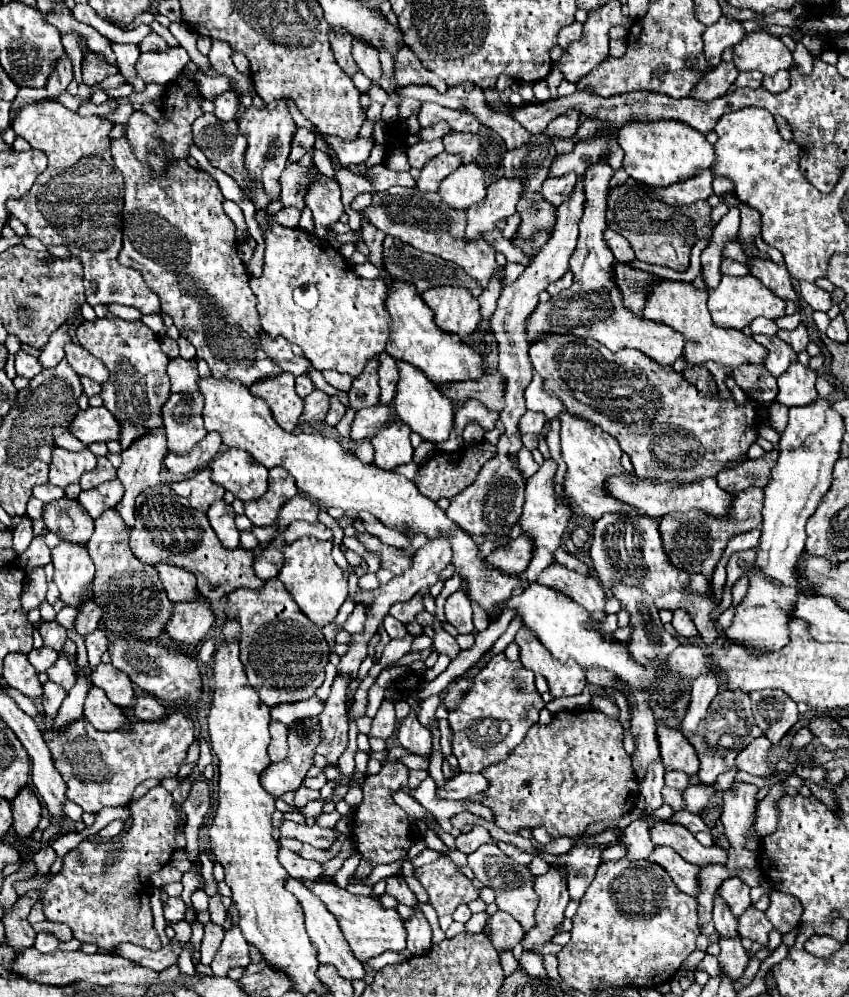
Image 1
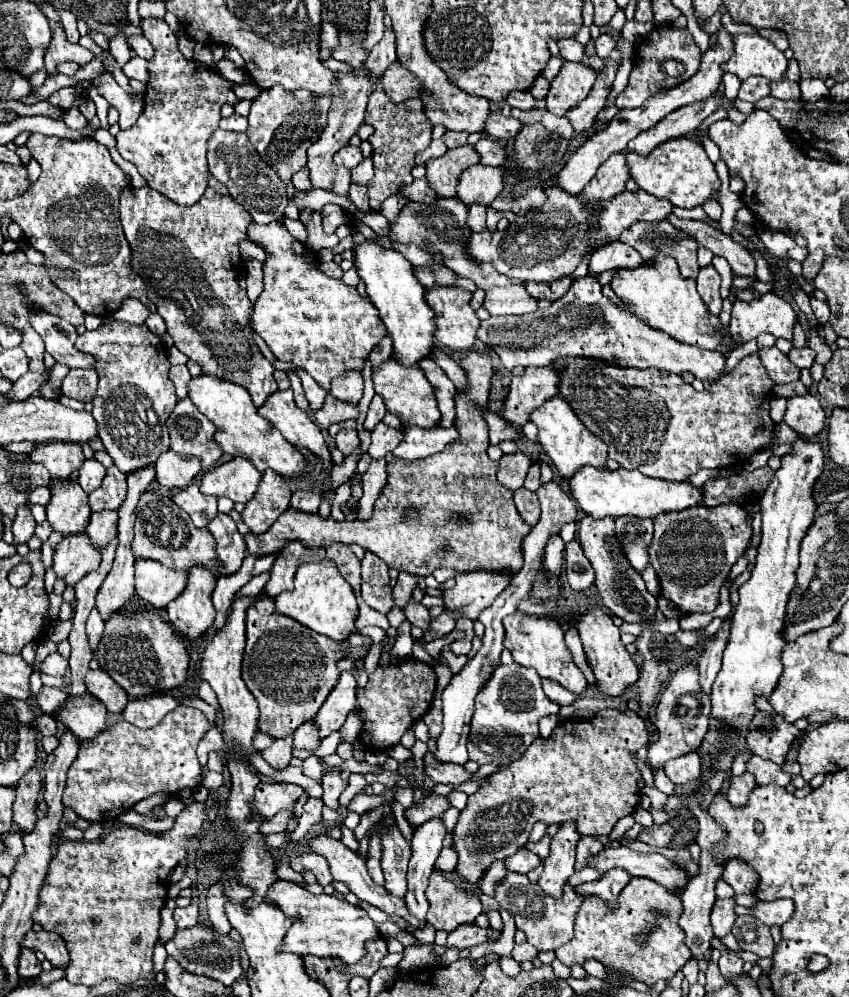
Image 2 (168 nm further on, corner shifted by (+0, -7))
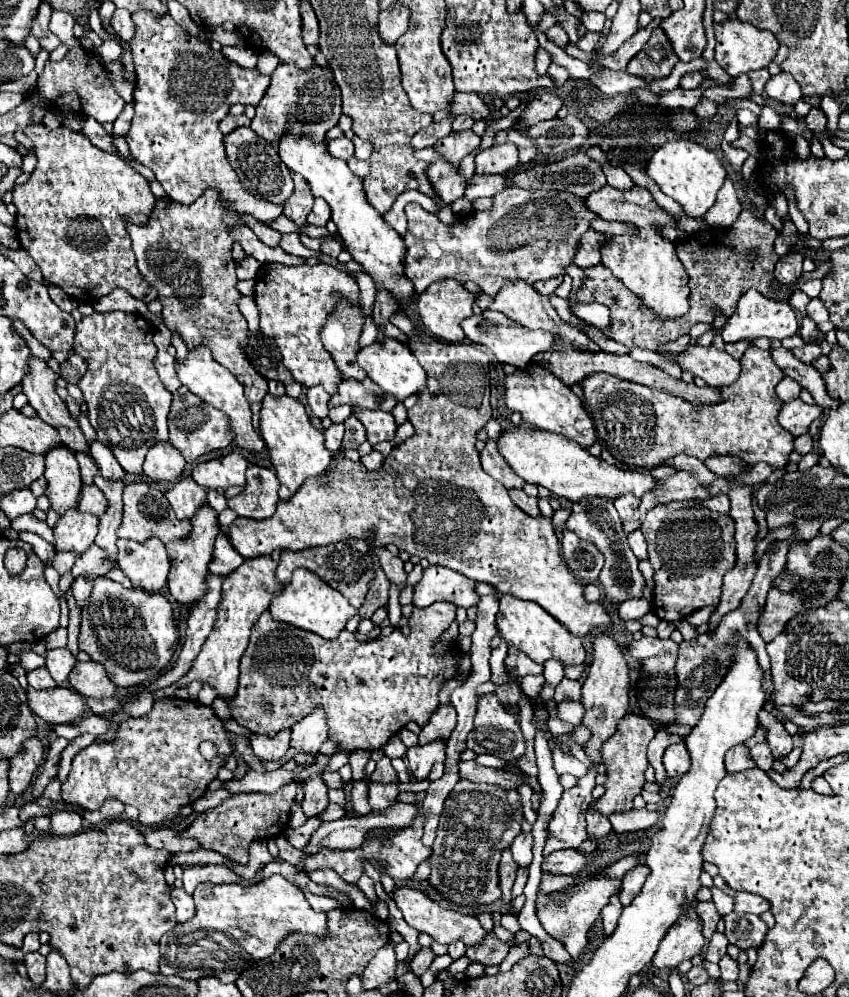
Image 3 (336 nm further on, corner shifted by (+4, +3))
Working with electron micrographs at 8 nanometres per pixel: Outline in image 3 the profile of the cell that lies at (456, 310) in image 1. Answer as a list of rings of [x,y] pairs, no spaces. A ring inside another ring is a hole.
[[[454,279],[434,283],[416,297],[416,305],[424,327],[434,337],[448,343],[466,339],[460,323],[472,315],[474,295],[462,283]]]

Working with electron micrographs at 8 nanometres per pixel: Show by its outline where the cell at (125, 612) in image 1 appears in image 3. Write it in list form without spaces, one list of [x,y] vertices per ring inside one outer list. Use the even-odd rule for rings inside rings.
[[[84,485],[80,501],[78,501],[78,511],[102,517],[106,513],[106,509],[108,509],[108,503],[106,503],[106,497],[102,495],[102,491],[94,485]]]

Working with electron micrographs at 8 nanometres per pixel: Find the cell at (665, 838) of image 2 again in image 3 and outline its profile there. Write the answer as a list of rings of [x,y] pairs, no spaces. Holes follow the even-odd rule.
[[[632,809],[626,811],[622,815],[614,815],[614,819],[610,819],[612,827],[616,833],[634,833],[634,831],[646,831],[652,829],[658,821],[658,813],[646,811],[646,809]]]

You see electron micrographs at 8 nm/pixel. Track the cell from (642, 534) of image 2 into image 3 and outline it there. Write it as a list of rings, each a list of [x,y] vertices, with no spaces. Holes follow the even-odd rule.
[[[624,495],[622,499],[614,501],[614,507],[620,513],[620,519],[632,519],[636,509],[640,507],[640,499],[634,499],[634,495]]]

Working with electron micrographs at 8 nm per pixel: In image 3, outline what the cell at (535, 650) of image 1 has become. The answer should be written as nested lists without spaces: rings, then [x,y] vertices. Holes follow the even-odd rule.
[[[502,595],[496,623],[498,623],[498,631],[500,631],[502,639],[508,645],[520,649],[532,661],[536,661],[540,665],[544,665],[550,659],[560,661],[564,667],[584,663],[586,649],[584,649],[582,641],[576,635],[572,635],[558,619],[554,619],[548,611],[544,611],[534,601],[522,601],[522,599],[516,599],[512,595]]]

